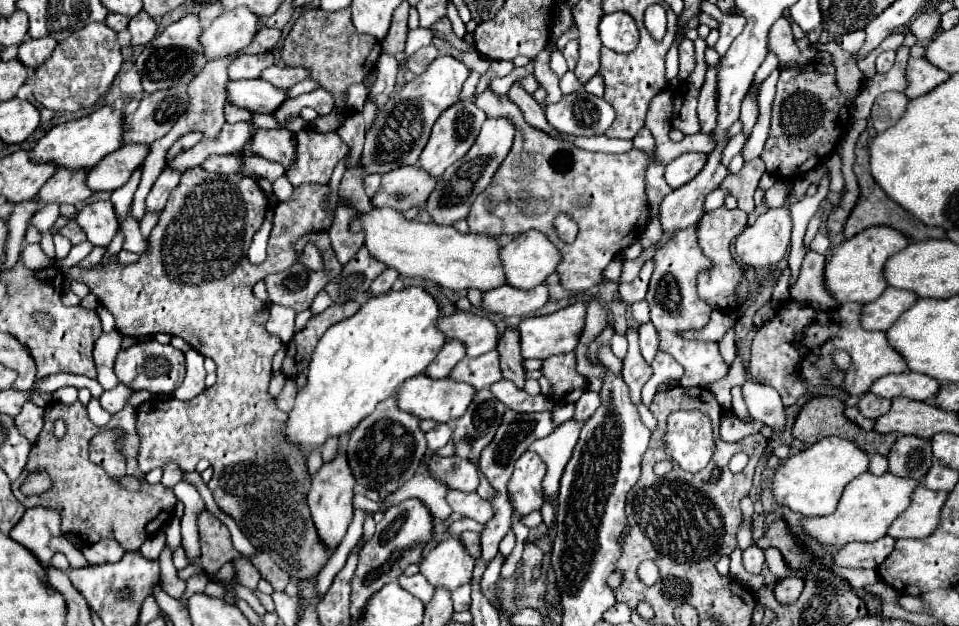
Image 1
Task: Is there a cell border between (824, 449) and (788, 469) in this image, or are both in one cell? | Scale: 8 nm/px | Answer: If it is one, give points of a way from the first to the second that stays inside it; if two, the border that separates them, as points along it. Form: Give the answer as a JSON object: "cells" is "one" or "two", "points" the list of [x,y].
{"cells":"one","points":[[806,458]]}

